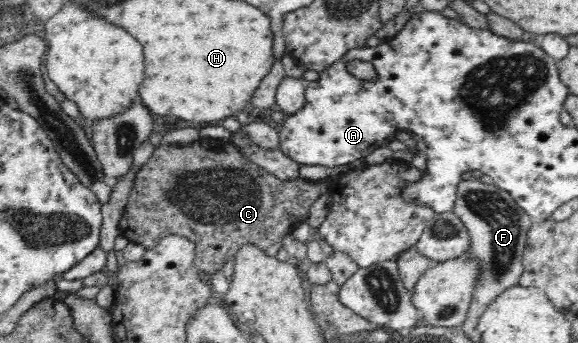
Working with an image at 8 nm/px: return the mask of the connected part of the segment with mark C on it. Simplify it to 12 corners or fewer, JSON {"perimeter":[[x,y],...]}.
{"perimeter":[[229,140],[161,143],[120,234],[195,243],[209,277],[268,255],[334,180],[283,181]]}

